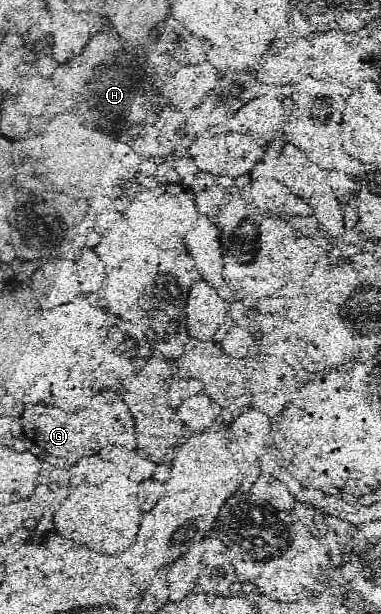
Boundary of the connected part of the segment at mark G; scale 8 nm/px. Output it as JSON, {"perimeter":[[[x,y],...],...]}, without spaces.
{"perimeter":[[[112,391],[94,395],[88,407],[76,413],[66,413],[58,407],[44,407],[44,405],[26,407],[22,417],[22,429],[36,457],[40,457],[50,465],[64,465],[66,469],[70,469],[82,457],[98,453],[104,445],[120,445],[122,449],[128,451],[136,449],[134,419],[128,413],[124,401]]]}

